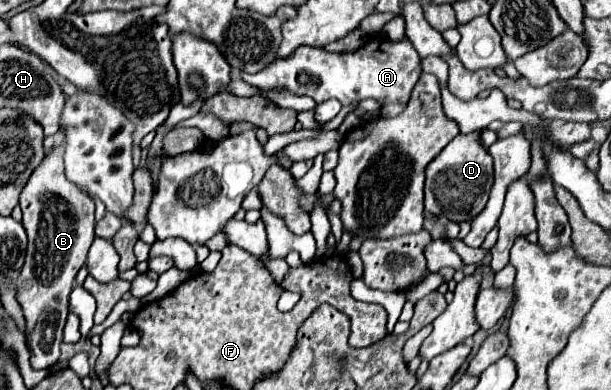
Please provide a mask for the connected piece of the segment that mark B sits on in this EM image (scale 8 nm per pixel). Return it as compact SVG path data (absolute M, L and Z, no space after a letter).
M64 142L54 146L32 172L32 178L20 194L24 228L28 234L28 252L22 272L16 280L18 302L28 322L30 364L34 370L46 370L58 362L62 330L68 316L68 296L74 288L78 270L86 264L86 254L94 240L94 200L84 194L64 174Z

